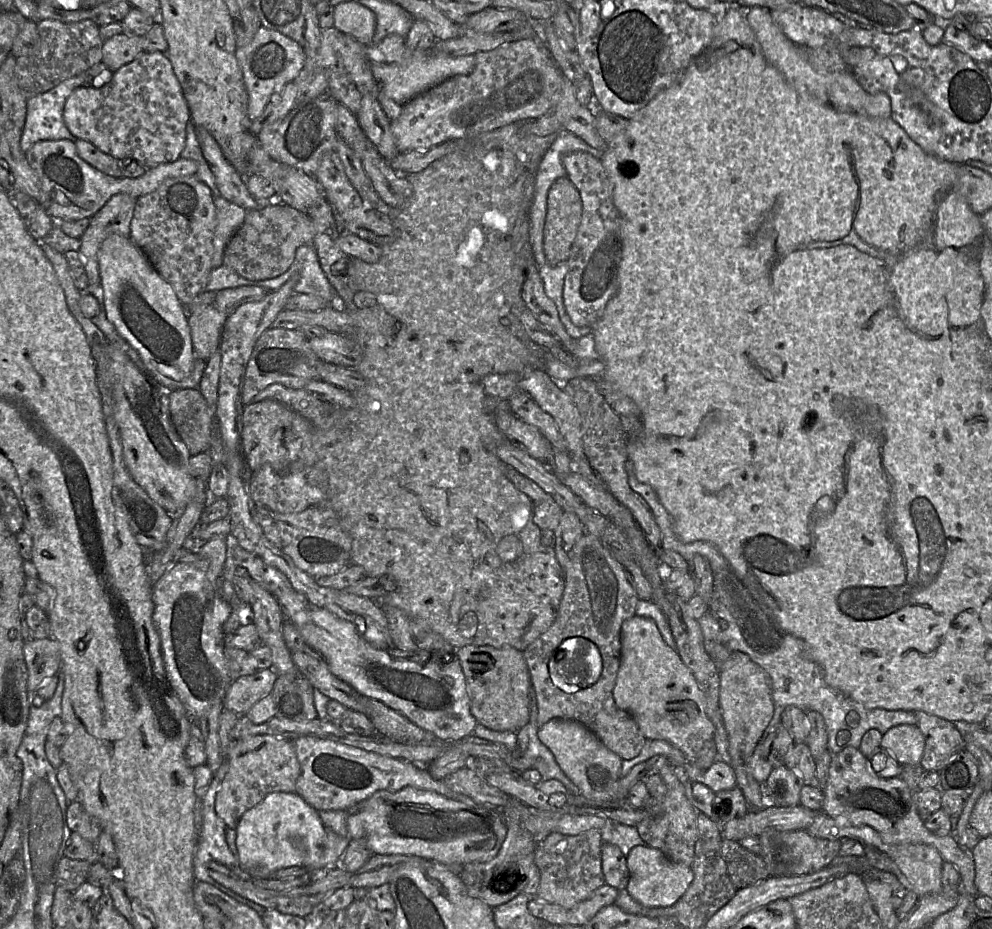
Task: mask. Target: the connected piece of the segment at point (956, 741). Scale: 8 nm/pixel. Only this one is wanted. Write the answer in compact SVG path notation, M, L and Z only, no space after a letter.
M915 711L916 726L925 738L925 747L919 769L940 771L957 753L964 750L965 741L954 723L923 711Z

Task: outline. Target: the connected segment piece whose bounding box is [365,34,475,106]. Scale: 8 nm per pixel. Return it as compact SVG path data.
M391 34L383 38L379 43L371 43L365 46L365 55L367 57L373 77L379 88L386 94L387 97L394 100L399 105L403 106L410 99L419 95L431 87L451 78L456 75L470 73L475 65L475 56L448 56L434 53L430 50L412 50L406 46L405 37Z

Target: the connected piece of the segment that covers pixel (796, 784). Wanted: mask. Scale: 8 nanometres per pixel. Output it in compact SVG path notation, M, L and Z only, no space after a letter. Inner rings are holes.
M785 766L773 767L767 785L773 806L789 808L800 804L800 793L804 782L796 771Z

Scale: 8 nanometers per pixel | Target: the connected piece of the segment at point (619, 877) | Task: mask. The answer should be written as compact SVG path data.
M603 842L601 859L605 884L619 890L626 889L629 881L627 857L617 846Z

